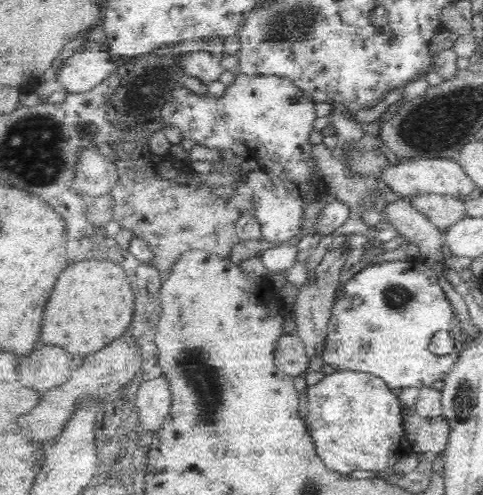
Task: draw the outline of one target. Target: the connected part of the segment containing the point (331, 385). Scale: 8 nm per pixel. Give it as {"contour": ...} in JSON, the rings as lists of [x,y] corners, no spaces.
{"contour":[[[334,372],[326,374],[321,381],[310,385],[306,394],[308,426],[315,440],[318,454],[330,470],[336,470],[342,474],[348,474],[354,470],[373,470],[379,474],[391,471],[391,467],[398,459],[396,454],[400,452],[404,430],[398,397],[394,391],[386,388],[386,383],[382,379],[364,373]]]}

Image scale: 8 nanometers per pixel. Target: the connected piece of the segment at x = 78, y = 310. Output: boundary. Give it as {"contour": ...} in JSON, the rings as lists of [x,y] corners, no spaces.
{"contour":[[[105,253],[104,260],[84,260],[84,262],[78,262],[78,264],[68,266],[68,268],[66,268],[66,270],[60,274],[58,286],[54,288],[52,298],[50,298],[50,302],[48,302],[48,308],[46,308],[46,318],[44,318],[44,328],[42,328],[42,340],[44,340],[46,344],[66,348],[66,352],[70,352],[70,354],[80,354],[80,356],[86,356],[86,354],[92,354],[92,352],[96,352],[96,350],[106,348],[109,344],[116,341],[118,337],[121,337],[126,330],[130,329],[133,324],[135,311],[136,306],[134,288],[130,286],[130,280],[128,280],[128,276],[126,276],[124,268],[121,264],[118,264],[118,262],[115,262],[114,260],[107,260]]]}

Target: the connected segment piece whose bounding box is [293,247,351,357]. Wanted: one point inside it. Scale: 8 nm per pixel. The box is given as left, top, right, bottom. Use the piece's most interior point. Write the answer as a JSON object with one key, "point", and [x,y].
{"point":[314,302]}

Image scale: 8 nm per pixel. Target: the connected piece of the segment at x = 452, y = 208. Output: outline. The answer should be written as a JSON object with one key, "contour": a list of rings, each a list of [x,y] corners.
{"contour":[[[423,194],[408,199],[443,233],[453,224],[467,217],[465,203],[460,197],[448,194]]]}

